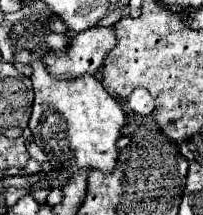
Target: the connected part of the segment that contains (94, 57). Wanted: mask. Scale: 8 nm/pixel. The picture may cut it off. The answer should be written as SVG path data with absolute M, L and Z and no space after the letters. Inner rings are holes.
M91 27L75 35L65 53L49 53L43 61L53 77L77 79L87 73L95 75L113 47L115 33L111 27Z

